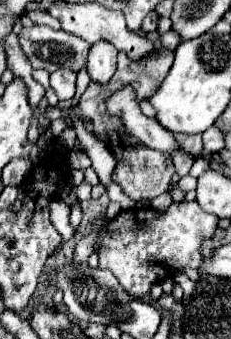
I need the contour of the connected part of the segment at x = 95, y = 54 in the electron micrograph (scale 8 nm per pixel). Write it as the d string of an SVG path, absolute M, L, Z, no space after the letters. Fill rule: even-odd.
M100 41L98 45L94 45L94 49L90 49L90 61L86 69L94 83L110 81L110 77L116 71L116 55L118 51L106 41Z

